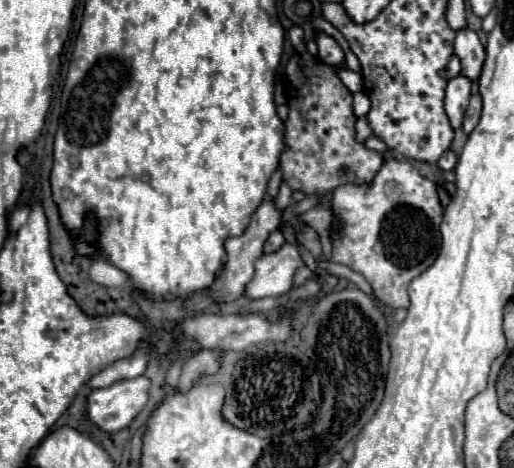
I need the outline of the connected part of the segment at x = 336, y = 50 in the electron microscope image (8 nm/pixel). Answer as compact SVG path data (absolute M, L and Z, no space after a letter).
M319 31L315 35L317 47L319 47L319 59L331 67L345 67L345 53L343 49L337 45L337 41L333 37L329 37L327 33Z

